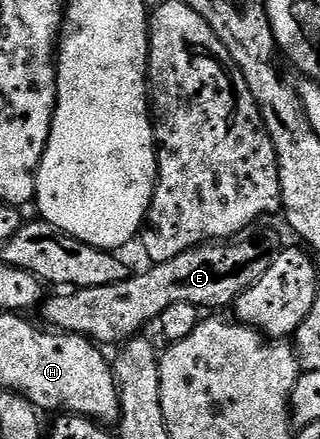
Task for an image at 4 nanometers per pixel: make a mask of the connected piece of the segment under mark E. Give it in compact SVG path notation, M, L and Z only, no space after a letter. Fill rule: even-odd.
M263 228L254 232L250 233L251 240L232 238L198 244L196 248L177 254L177 258L169 258L169 262L151 264L148 272L140 276L128 275L127 279L116 284L76 288L63 294L67 296L48 295L42 301L41 313L52 329L85 336L103 346L119 346L140 335L146 324L154 325L159 315L173 306L173 302L189 302L201 310L234 305L235 299L257 283L269 266L273 266L281 251L279 236L273 229Z

